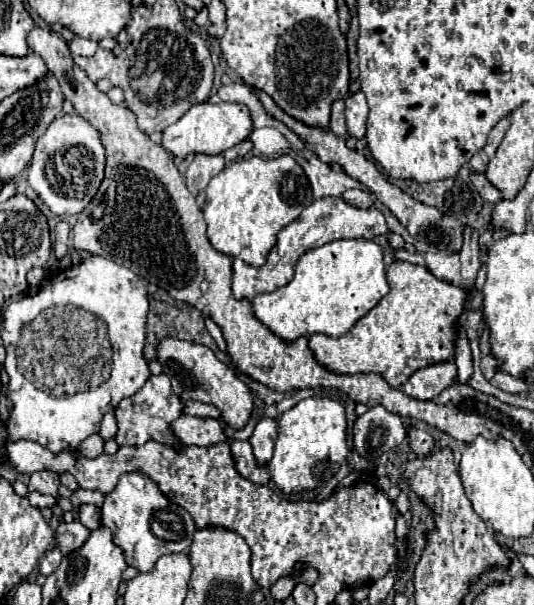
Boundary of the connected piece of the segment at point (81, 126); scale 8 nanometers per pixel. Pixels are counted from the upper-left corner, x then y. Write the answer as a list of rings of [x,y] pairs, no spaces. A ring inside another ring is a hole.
[[[77,114],[57,116],[39,138],[29,166],[29,184],[57,216],[79,214],[99,190],[105,172],[105,150],[99,132]]]

